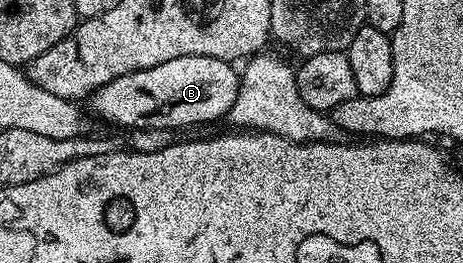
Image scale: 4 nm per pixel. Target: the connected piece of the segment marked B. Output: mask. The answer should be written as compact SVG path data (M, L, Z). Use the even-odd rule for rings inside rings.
M178 56L145 70L121 76L97 89L91 97L94 111L125 129L169 129L222 120L239 90L240 74L227 61L213 56Z

